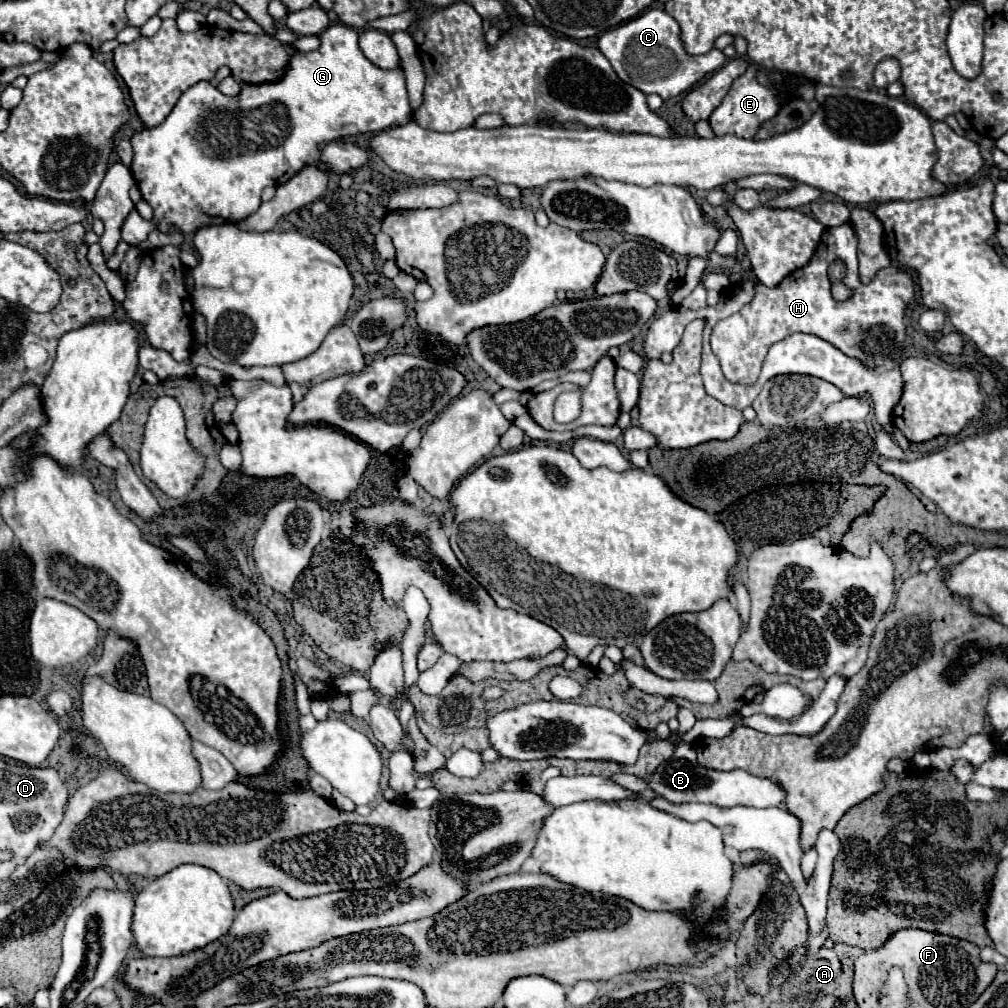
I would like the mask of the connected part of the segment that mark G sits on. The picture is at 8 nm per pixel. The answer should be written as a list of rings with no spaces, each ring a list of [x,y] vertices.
[[[331,25],[325,29],[323,35],[319,35],[321,39],[321,47],[317,51],[311,53],[297,53],[291,57],[283,79],[279,79],[277,83],[263,83],[263,85],[241,85],[241,93],[237,97],[227,97],[223,95],[217,87],[213,87],[211,83],[197,83],[193,87],[189,87],[189,91],[185,91],[179,99],[179,103],[173,107],[173,111],[167,115],[167,119],[153,127],[153,129],[145,129],[141,133],[135,133],[131,137],[133,149],[135,149],[135,157],[133,157],[133,165],[131,165],[131,173],[137,181],[137,187],[143,195],[143,199],[155,209],[155,217],[153,221],[159,223],[159,231],[167,233],[169,225],[175,225],[179,231],[183,233],[195,233],[199,227],[205,225],[223,225],[223,223],[239,223],[245,221],[249,215],[253,215],[259,205],[261,205],[261,191],[267,185],[283,185],[287,183],[297,171],[301,171],[305,165],[319,161],[319,145],[321,143],[329,143],[347,135],[359,135],[359,133],[379,133],[385,131],[389,127],[395,125],[405,125],[407,121],[411,121],[413,111],[409,107],[409,99],[407,99],[407,89],[405,89],[405,75],[401,69],[395,71],[385,71],[379,69],[377,65],[373,65],[361,51],[359,47],[359,31],[353,27],[345,27],[345,25]]]

